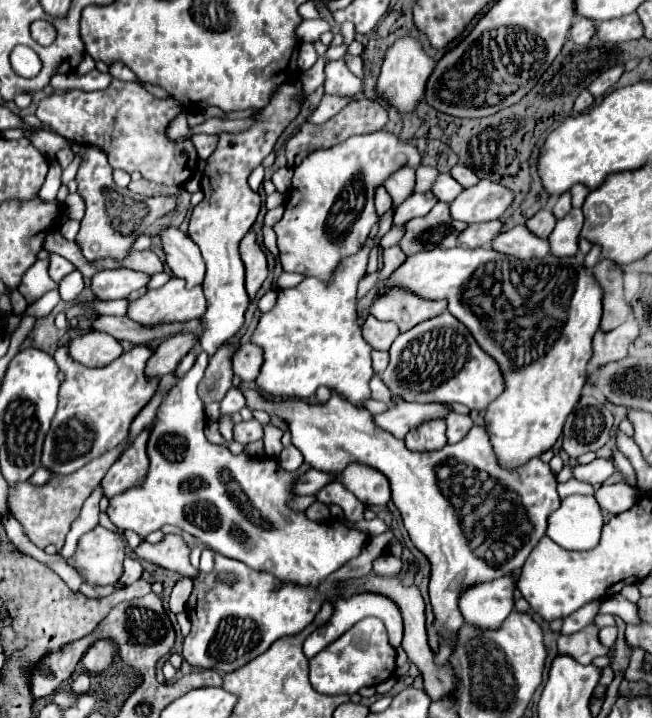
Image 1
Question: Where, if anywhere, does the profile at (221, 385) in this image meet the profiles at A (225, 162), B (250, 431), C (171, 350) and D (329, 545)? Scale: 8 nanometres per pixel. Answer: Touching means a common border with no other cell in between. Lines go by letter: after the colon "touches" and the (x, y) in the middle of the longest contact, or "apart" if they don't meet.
A: touches (220, 347)
B: apart
C: apart
D: touches (199, 382)

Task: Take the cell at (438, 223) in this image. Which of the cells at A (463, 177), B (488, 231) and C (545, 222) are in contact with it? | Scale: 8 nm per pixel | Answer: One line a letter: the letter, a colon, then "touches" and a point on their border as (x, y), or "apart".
A: apart
B: touches (460, 233)
C: apart

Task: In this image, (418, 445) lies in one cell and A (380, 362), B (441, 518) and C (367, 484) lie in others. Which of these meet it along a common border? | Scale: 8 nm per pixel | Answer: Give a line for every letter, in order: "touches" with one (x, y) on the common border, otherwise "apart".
A: apart
B: touches (422, 451)
C: apart

